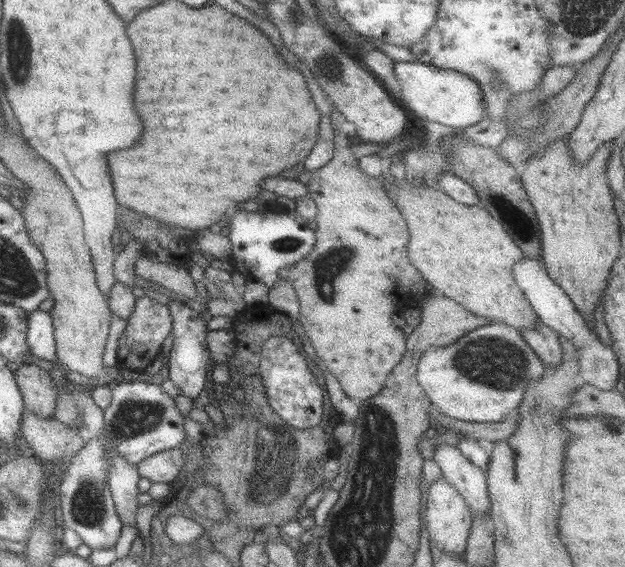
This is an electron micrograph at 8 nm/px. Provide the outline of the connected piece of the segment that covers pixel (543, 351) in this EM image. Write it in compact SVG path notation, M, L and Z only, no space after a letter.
M539 321L534 328L522 329L520 334L529 347L542 359L546 367L554 368L562 358L558 333L548 325Z

